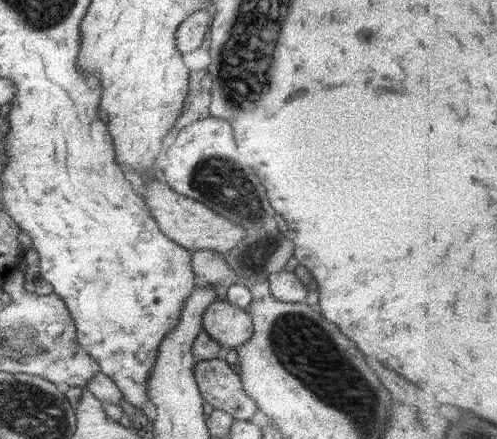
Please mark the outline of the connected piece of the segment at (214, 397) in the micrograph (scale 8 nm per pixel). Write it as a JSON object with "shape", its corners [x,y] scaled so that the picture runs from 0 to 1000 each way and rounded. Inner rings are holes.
{"shape":[[[453,818],[396,820],[392,866],[410,913],[429,929],[463,943],[471,957],[501,959],[519,936],[477,854]]]}

